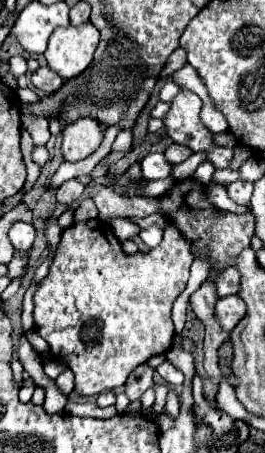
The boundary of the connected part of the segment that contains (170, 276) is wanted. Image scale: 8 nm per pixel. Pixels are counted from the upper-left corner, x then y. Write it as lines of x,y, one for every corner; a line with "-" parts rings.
90,219
64,229
50,273
40,281
34,295
34,325
38,335
48,341
52,359
66,363
74,373
74,389
80,395
90,397
122,387
138,365
146,363
152,355
162,355
170,349
174,337
170,311
174,299
186,289
192,261
190,245
174,225
166,225
164,239
158,247
134,255
122,251
120,241
106,221

